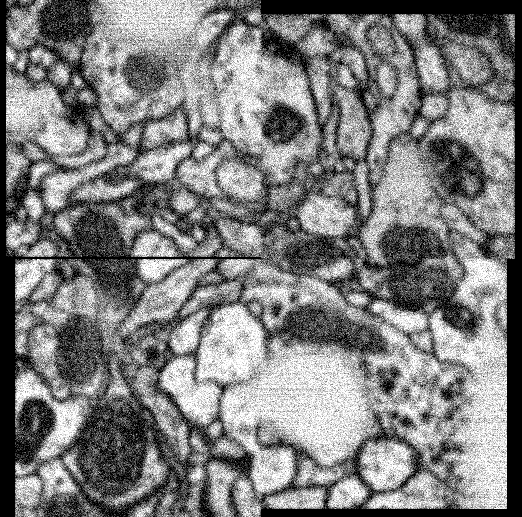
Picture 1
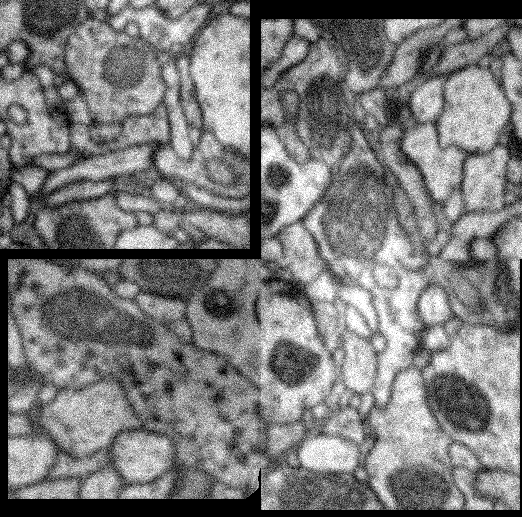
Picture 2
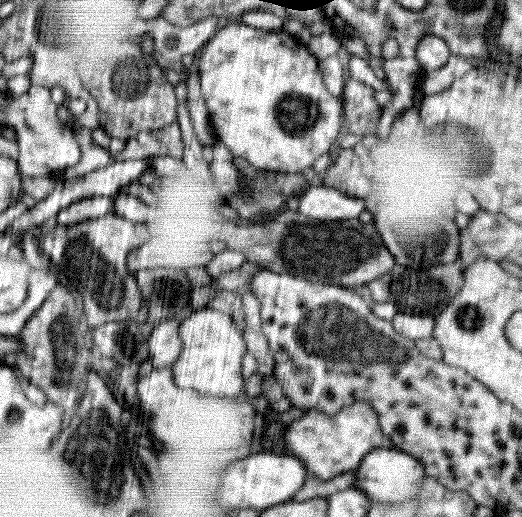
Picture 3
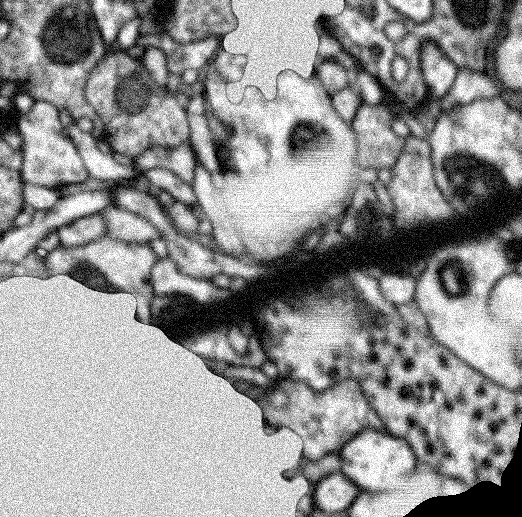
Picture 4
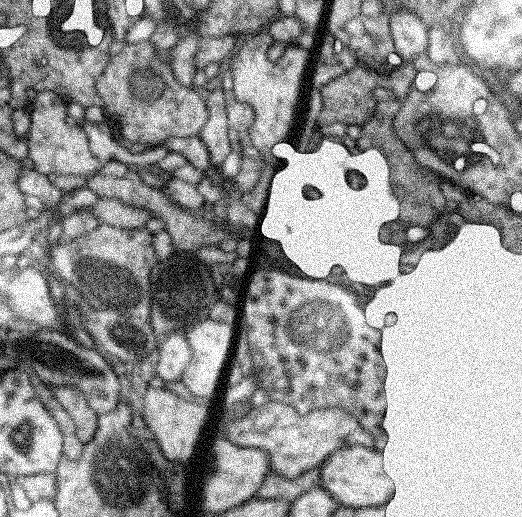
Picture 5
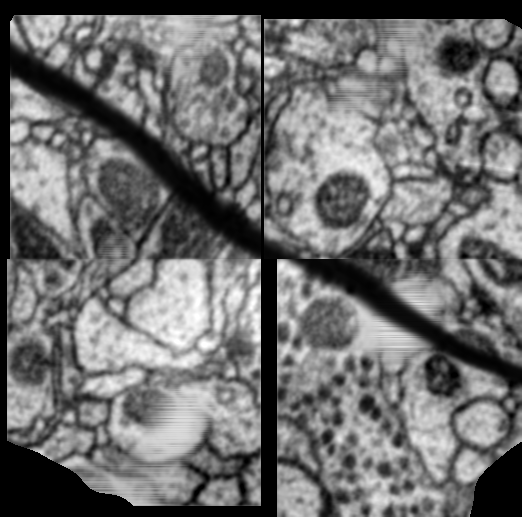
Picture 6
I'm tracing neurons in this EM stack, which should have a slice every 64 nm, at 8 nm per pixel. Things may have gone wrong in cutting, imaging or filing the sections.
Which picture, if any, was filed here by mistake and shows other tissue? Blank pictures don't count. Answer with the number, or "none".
none

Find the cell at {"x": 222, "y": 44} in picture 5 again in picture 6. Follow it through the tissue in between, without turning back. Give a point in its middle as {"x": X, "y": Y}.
{"x": 271, "y": 67}

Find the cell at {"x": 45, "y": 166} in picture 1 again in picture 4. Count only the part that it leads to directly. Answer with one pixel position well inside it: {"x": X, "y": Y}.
{"x": 100, "y": 167}

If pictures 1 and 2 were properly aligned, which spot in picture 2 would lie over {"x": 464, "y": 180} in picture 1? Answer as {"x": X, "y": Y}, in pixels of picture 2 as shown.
{"x": 470, "y": 417}

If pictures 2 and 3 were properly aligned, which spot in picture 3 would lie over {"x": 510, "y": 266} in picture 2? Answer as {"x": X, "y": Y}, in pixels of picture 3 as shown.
{"x": 512, "y": 15}

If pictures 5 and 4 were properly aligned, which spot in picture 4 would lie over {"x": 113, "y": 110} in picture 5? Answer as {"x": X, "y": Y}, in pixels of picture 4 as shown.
{"x": 102, "y": 122}

